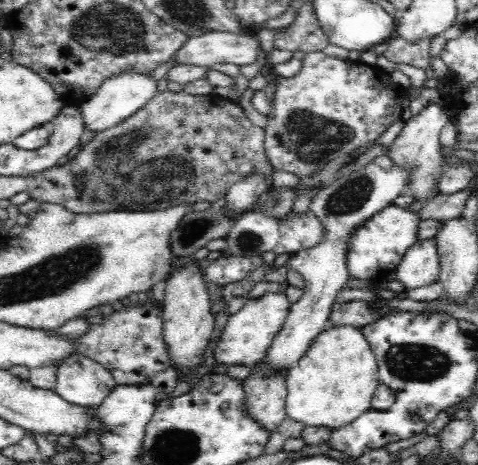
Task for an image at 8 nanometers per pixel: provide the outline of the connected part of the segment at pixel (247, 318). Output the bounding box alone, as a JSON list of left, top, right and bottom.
[214,292,291,367]

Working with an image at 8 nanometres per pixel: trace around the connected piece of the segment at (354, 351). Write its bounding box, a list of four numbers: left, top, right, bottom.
[285,326,379,430]

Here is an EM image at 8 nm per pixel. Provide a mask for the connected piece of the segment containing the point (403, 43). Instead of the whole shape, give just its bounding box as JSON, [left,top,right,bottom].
[381,36,432,68]

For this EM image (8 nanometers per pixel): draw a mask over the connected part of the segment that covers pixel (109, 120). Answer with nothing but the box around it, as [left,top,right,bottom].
[79,71,157,132]

